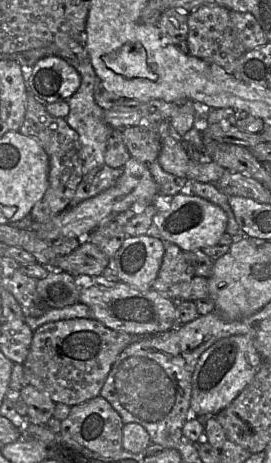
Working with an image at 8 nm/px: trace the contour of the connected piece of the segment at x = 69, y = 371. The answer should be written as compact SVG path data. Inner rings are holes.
M93 318L47 322L33 333L29 354L22 364L26 380L55 403L70 407L81 404L100 395L120 353L144 337L113 330Z

